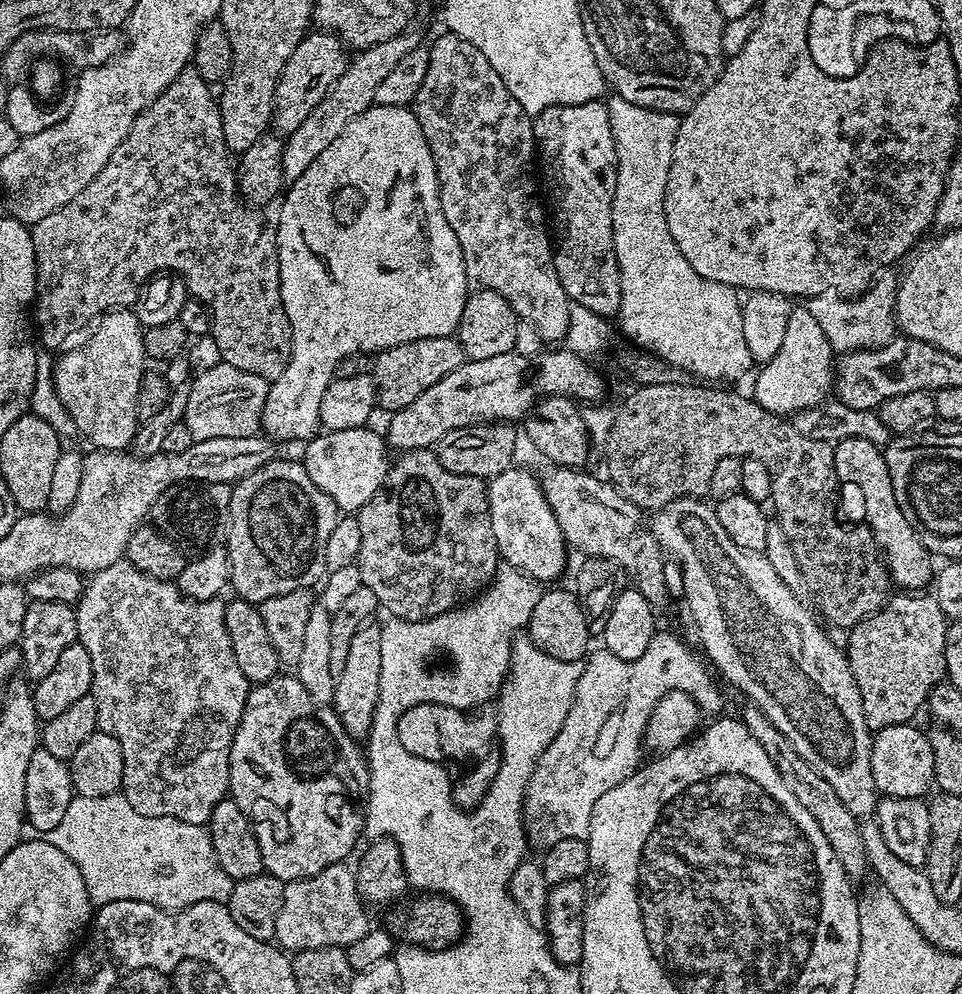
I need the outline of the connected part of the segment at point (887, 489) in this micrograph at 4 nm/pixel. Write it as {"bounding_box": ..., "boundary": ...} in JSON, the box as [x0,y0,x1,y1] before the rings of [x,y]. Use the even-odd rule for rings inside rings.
{"bounding_box":[834,437,934,590],"boundary":[[[860,437],[838,441],[834,447],[837,481],[841,485],[853,484],[860,491],[860,496],[864,499],[863,519],[874,534],[876,545],[879,546],[884,563],[888,566],[891,583],[895,587],[897,584],[900,590],[927,589],[924,587],[927,584],[929,587],[934,580],[933,557],[910,526],[910,522],[906,522],[906,514],[902,514],[898,498],[894,498],[894,486],[890,486],[890,474],[886,470],[882,448]]]}

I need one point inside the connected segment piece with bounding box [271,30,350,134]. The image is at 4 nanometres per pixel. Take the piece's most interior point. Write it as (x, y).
(318, 61)

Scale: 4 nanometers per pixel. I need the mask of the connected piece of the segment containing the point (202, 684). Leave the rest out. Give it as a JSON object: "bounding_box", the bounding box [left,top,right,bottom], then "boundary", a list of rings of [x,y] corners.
{"bounding_box":[76,559,250,825],"boundary":[[[127,559],[114,562],[114,566],[106,566],[106,570],[91,573],[84,585],[84,593],[76,601],[76,621],[78,622],[77,641],[86,646],[86,654],[90,654],[90,666],[94,666],[91,696],[98,706],[99,731],[118,738],[118,746],[122,746],[122,795],[138,810],[138,814],[150,818],[169,816],[182,822],[207,825],[210,814],[214,814],[214,806],[229,795],[230,782],[230,750],[234,742],[234,734],[238,730],[238,722],[242,718],[242,710],[246,706],[246,698],[250,691],[248,679],[242,674],[238,662],[234,659],[234,648],[230,646],[230,634],[226,634],[226,618],[224,617],[223,599],[191,600],[183,596],[179,588],[171,580],[159,580],[148,573],[135,568]]]}

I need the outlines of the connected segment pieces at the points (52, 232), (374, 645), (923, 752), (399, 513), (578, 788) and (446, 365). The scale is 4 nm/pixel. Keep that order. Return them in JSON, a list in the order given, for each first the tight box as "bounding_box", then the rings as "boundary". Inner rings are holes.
[{"bounding_box":[30,66,292,382],"boundary":[[[192,66],[185,68],[170,82],[170,86],[166,86],[166,90],[162,90],[162,94],[158,94],[158,98],[154,98],[150,107],[141,110],[136,121],[130,126],[126,138],[122,138],[118,150],[114,150],[114,154],[110,154],[110,162],[106,162],[106,166],[102,166],[102,170],[98,170],[96,177],[82,190],[82,194],[74,194],[74,198],[70,198],[70,202],[66,202],[66,206],[58,206],[58,210],[54,210],[54,214],[46,214],[46,218],[31,225],[30,231],[36,255],[34,328],[38,333],[41,345],[44,343],[48,348],[63,349],[69,343],[67,340],[75,332],[82,331],[84,327],[87,329],[104,313],[131,309],[135,305],[136,296],[142,285],[156,273],[174,272],[183,278],[184,285],[188,287],[189,297],[200,300],[208,307],[208,313],[212,319],[210,335],[218,346],[218,354],[223,363],[238,366],[238,370],[246,370],[246,374],[258,374],[258,378],[269,382],[276,380],[278,374],[282,374],[282,370],[286,370],[286,362],[290,362],[292,353],[292,331],[290,330],[290,318],[286,318],[286,310],[282,302],[280,259],[278,258],[276,234],[270,224],[268,228],[267,222],[256,213],[259,211],[255,207],[243,203],[240,199],[240,189],[236,186],[236,169],[233,161],[228,161],[230,153],[222,134],[220,105],[211,90],[213,89],[210,84],[196,72],[196,69]]]},{"bounding_box":[331,622,382,742],"boundary":[[[365,622],[359,630],[354,634],[354,638],[350,638],[350,650],[346,650],[346,666],[342,666],[342,670],[338,673],[335,673],[335,684],[333,686],[333,698],[331,701],[331,707],[336,709],[336,717],[342,722],[342,726],[346,730],[346,734],[350,734],[353,740],[357,742],[364,742],[371,737],[374,731],[374,725],[372,723],[376,720],[376,712],[378,716],[378,709],[381,707],[378,702],[378,690],[380,689],[380,679],[382,678],[382,634],[380,633],[381,625],[379,623],[372,624],[376,622]]]},{"bounding_box":[870,722,934,798],"boundary":[[[912,722],[886,726],[872,737],[870,774],[874,774],[874,786],[881,797],[920,798],[928,787],[933,787],[934,750],[927,735],[920,733],[916,726]]]},{"bounding_box":[355,448,501,622],"boundary":[[[416,448],[413,452],[405,452],[397,455],[397,457],[397,460],[395,457],[391,461],[386,478],[374,494],[374,498],[370,498],[370,502],[366,502],[366,506],[362,506],[359,510],[358,526],[362,526],[362,550],[358,550],[358,558],[355,563],[360,567],[361,585],[374,590],[377,605],[383,611],[385,608],[389,617],[398,620],[422,620],[426,622],[432,616],[441,616],[442,613],[463,605],[469,598],[483,592],[492,583],[492,577],[496,574],[501,558],[494,542],[494,526],[490,526],[490,502],[488,501],[488,485],[485,481],[446,470],[446,466],[442,466],[442,462],[438,462],[432,448]]]},{"bounding_box":[522,630,720,850],"boundary":[[[664,630],[657,631],[653,636],[642,658],[623,660],[606,650],[599,651],[593,651],[583,661],[570,714],[566,714],[566,722],[562,722],[562,730],[558,730],[554,742],[550,742],[542,758],[538,758],[536,769],[528,783],[522,819],[528,843],[533,849],[536,847],[540,848],[539,850],[546,850],[554,846],[554,842],[562,842],[562,838],[583,840],[587,837],[590,818],[598,798],[602,798],[606,790],[614,790],[614,786],[630,778],[633,772],[641,767],[640,752],[642,753],[646,722],[654,706],[658,706],[658,702],[665,694],[682,690],[690,694],[705,713],[716,712],[720,708],[720,692],[712,681],[713,673],[709,665],[699,655],[696,657],[678,637],[671,636]]]},{"bounding_box":[374,335,466,413],"boundary":[[[455,335],[438,338],[418,338],[414,342],[399,344],[393,348],[385,348],[375,357],[376,372],[374,379],[378,393],[378,404],[389,413],[402,410],[422,394],[422,390],[430,390],[434,382],[442,382],[446,374],[454,374],[458,366],[466,362],[466,357],[459,339]]]}]

